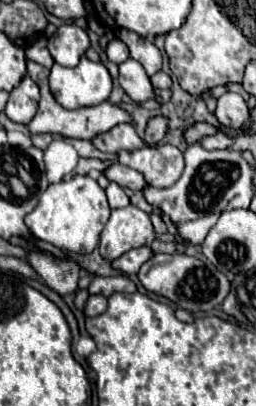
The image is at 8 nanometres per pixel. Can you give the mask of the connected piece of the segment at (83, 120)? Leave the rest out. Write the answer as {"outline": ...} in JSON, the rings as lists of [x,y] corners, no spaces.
{"outline":[[[29,61],[29,63],[27,63],[27,73],[29,73],[29,77],[37,83],[37,87],[39,87],[39,91],[41,91],[39,111],[37,111],[37,115],[31,119],[31,123],[27,125],[27,127],[29,127],[29,131],[31,131],[33,135],[37,135],[37,133],[53,133],[53,135],[61,135],[61,137],[87,139],[87,141],[91,141],[91,139],[95,139],[97,135],[107,133],[107,131],[109,131],[109,129],[113,129],[115,125],[131,123],[131,121],[133,121],[133,117],[131,117],[125,109],[121,109],[121,107],[117,107],[117,105],[113,105],[113,103],[109,103],[109,101],[103,101],[103,103],[93,105],[93,107],[65,109],[63,105],[59,105],[59,103],[57,103],[57,99],[55,99],[55,97],[53,97],[53,93],[49,91],[49,85],[47,85],[49,69],[45,69],[43,65],[37,65],[37,63]]]}

